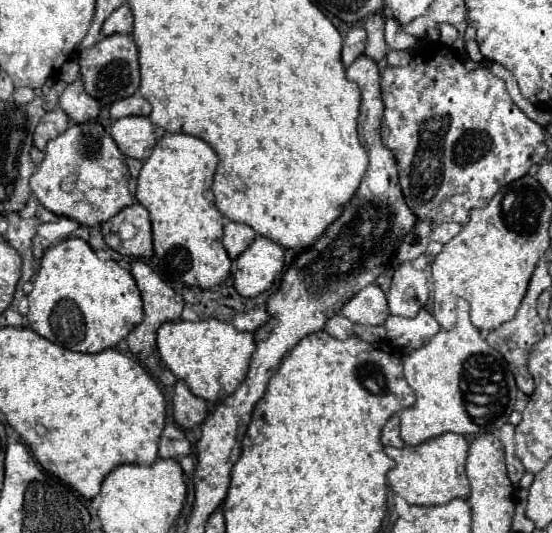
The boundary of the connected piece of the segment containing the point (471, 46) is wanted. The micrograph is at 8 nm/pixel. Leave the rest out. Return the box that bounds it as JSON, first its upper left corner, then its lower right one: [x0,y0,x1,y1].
[464,39,486,65]

